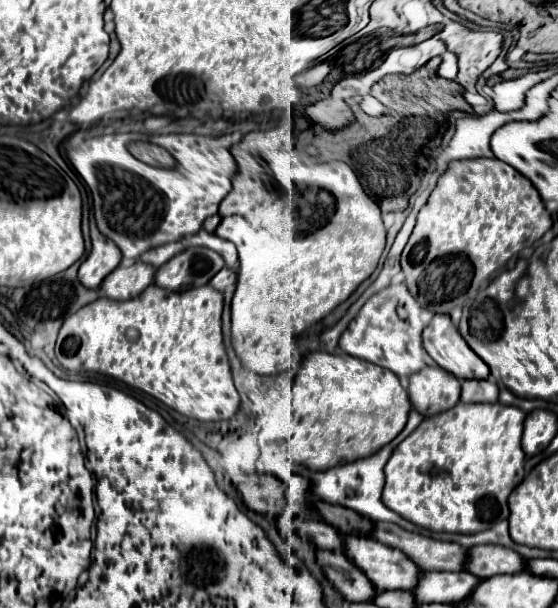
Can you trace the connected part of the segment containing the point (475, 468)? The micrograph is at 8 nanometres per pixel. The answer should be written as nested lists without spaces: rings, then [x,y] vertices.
[[[458,403],[450,411],[424,419],[392,453],[384,473],[384,505],[430,531],[478,533],[508,519],[508,495],[524,479],[524,451],[520,447],[526,413],[502,403]]]

